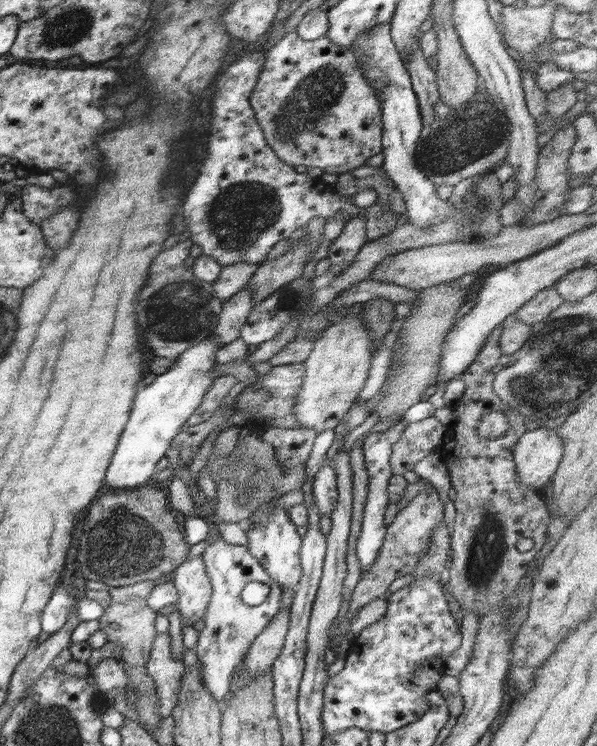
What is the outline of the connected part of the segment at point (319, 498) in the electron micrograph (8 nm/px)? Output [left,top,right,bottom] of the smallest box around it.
[312,458,338,517]

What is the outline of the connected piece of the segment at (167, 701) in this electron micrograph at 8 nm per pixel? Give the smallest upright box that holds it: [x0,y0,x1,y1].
[147,633,184,718]

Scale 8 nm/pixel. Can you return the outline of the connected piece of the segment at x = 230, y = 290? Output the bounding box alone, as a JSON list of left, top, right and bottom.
[212,263,259,302]

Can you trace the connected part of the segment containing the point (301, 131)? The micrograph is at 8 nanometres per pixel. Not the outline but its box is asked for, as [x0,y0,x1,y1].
[249,32,382,174]

